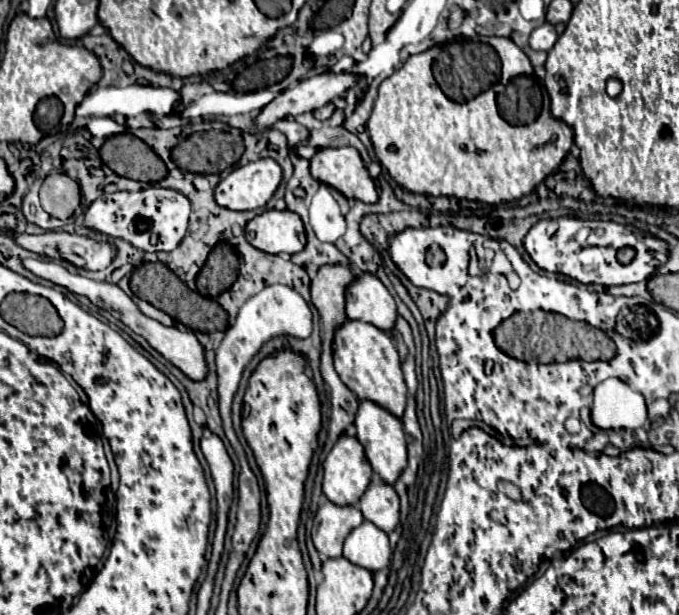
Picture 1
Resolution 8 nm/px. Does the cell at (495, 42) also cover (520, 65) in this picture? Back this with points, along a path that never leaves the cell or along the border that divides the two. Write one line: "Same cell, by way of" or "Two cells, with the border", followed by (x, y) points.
Same cell, by way of (510, 54)

